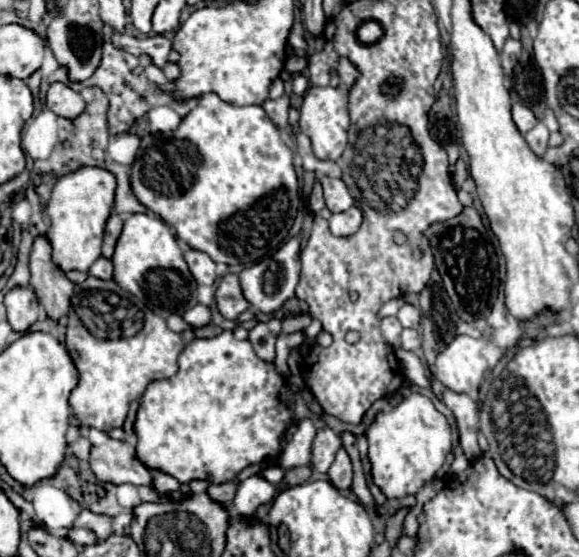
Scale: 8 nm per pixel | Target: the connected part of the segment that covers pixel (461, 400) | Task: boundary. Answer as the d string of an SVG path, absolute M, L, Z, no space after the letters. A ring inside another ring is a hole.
M444 390L442 402L452 410L456 424L458 424L458 434L460 434L460 446L464 454L474 460L476 456L482 454L476 434L478 434L478 406L468 394L456 394L452 390Z

